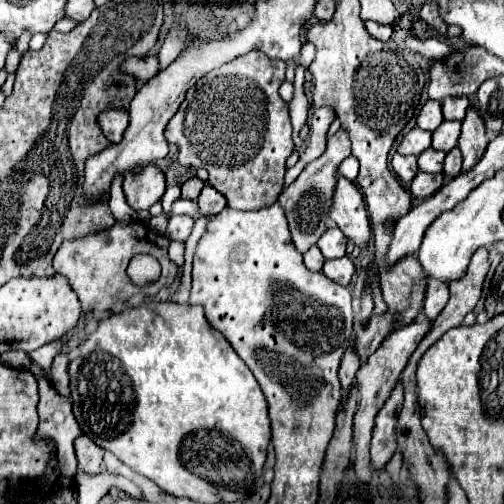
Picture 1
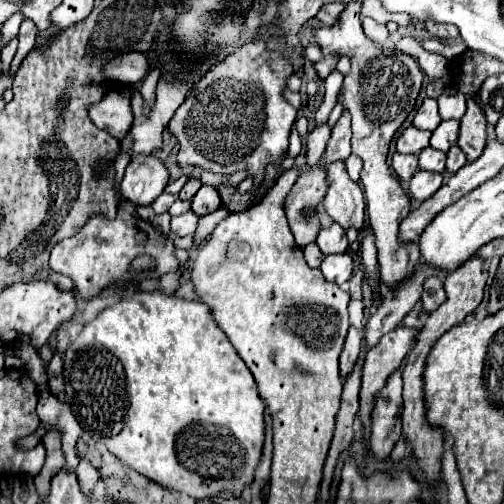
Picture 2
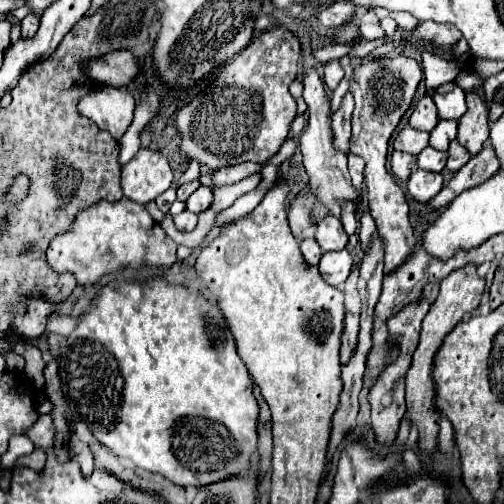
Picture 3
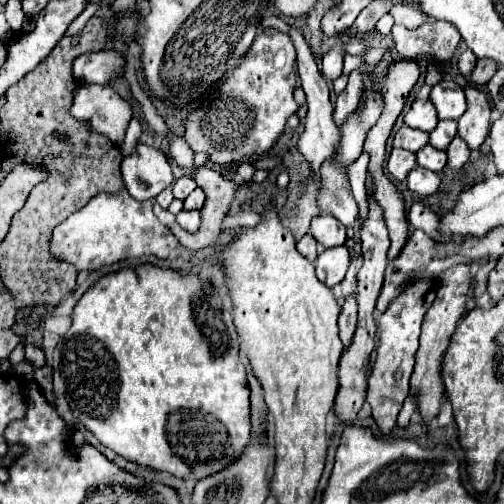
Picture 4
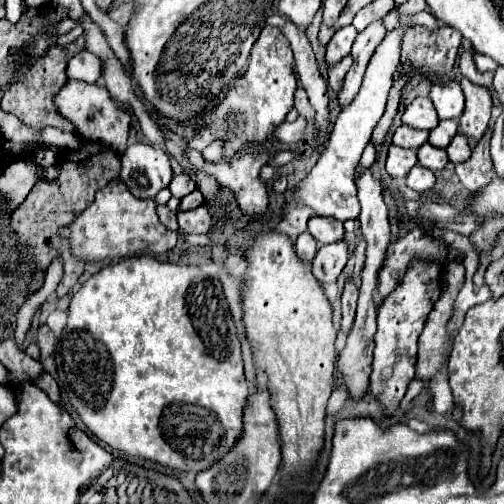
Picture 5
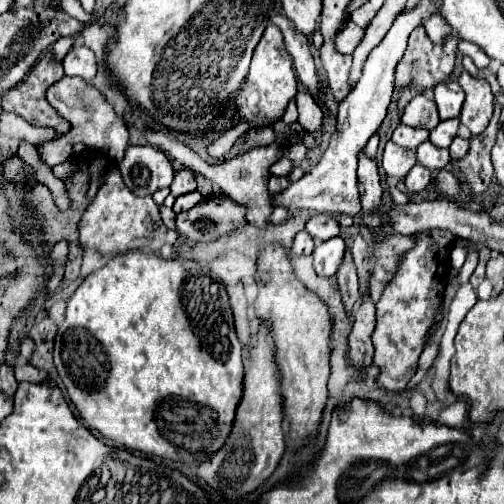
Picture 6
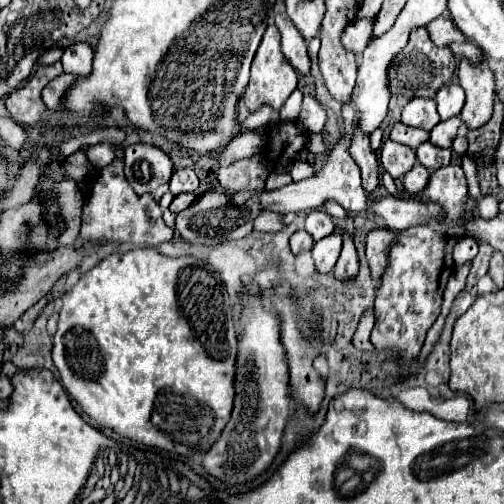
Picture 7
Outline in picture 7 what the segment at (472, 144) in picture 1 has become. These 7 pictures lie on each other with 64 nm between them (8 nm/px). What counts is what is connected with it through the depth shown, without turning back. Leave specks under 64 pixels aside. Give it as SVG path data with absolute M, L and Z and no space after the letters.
M462 58L458 78L460 86L466 92L466 104L460 116L470 130L476 130L492 118L494 74L488 68L486 60L482 64L472 64L468 58Z

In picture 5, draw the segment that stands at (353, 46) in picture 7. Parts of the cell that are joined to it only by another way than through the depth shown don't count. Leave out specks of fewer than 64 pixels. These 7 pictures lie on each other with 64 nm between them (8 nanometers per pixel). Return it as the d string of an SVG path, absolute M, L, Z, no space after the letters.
M344 26L344 28L340 28L340 32L336 32L336 36L326 46L326 68L334 62L338 64L340 58L350 54L350 48L352 48L352 42L354 42L356 34L358 32L356 32L354 26Z

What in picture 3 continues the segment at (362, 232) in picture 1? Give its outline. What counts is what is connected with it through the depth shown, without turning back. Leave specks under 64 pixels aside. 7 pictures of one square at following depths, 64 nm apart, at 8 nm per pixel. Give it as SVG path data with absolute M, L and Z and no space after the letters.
M316 70L308 72L304 76L304 100L308 104L308 124L306 124L306 130L304 134L300 136L298 140L298 146L302 150L302 156L304 156L304 168L310 176L310 186L314 188L316 192L316 198L328 208L328 212L336 218L340 218L340 204L342 202L352 202L354 208L358 210L358 200L360 200L360 194L358 190L352 186L350 182L350 174L348 174L348 168L346 168L346 154L344 152L336 152L334 146L332 146L332 128L330 128L330 104L328 104L328 96L326 96L326 88L324 88L324 82L322 78L318 76Z

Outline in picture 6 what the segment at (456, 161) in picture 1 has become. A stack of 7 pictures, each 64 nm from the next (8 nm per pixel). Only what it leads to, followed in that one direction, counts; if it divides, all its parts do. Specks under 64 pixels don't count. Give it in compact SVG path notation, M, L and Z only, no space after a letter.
M456 136L454 140L452 140L452 144L450 144L450 156L454 158L454 160L460 160L460 158L464 158L466 154L468 154L468 140L464 140L464 138L460 138L460 136Z

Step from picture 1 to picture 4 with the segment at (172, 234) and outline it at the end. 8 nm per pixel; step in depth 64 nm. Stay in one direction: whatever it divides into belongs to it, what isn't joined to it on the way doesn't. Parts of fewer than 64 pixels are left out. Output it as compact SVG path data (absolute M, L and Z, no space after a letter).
M182 210L180 214L176 214L176 222L188 230L188 232L196 232L198 226L200 226L200 212L188 212L188 210Z

